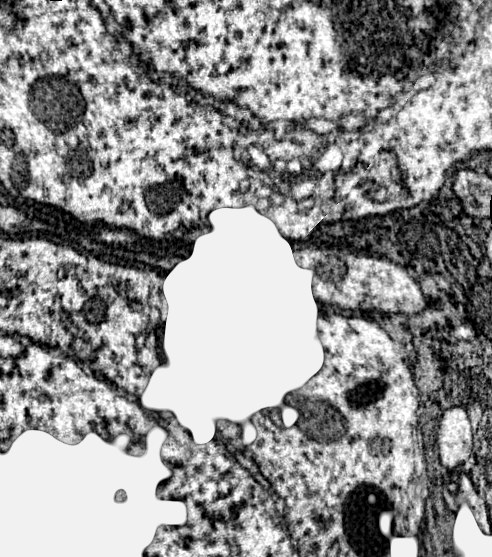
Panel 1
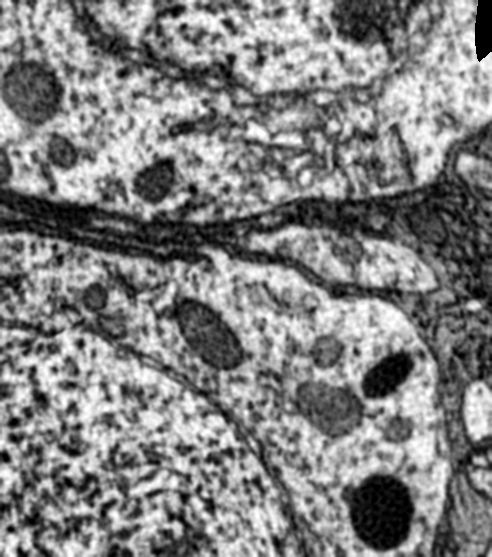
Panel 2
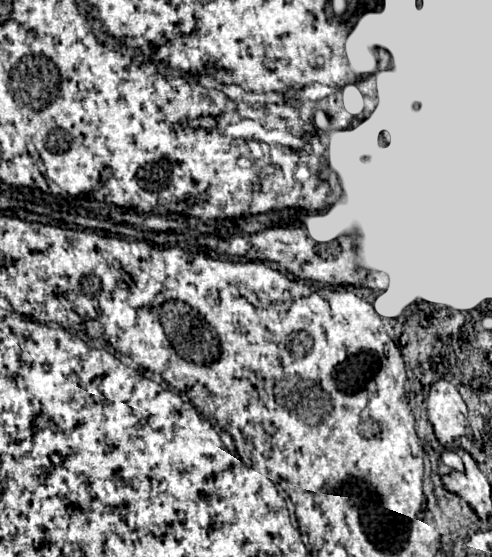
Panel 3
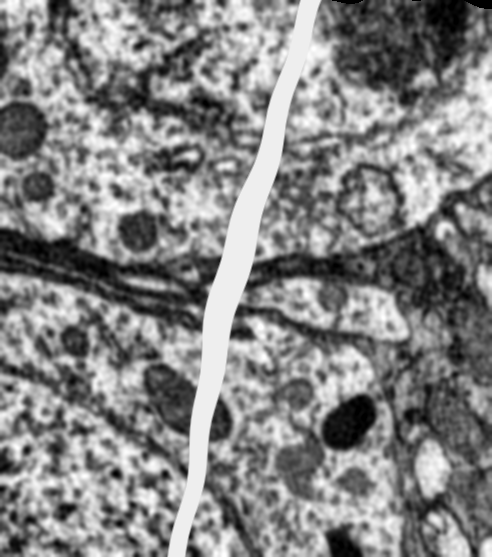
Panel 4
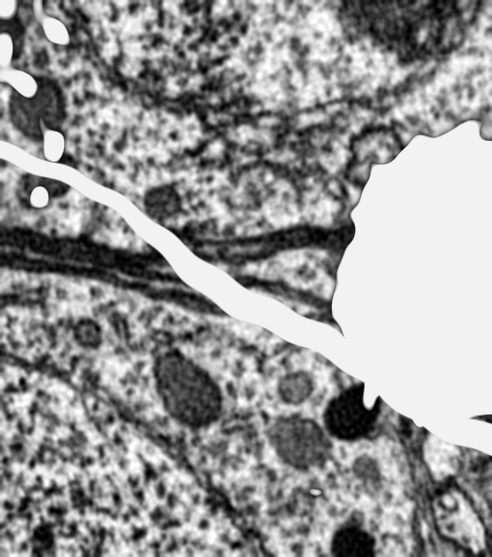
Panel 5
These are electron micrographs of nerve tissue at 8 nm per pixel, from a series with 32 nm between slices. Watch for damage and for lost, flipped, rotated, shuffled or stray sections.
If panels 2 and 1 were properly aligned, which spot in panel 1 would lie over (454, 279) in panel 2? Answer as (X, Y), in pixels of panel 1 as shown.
(445, 301)

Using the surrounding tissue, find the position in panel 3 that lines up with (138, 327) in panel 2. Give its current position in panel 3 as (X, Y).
(115, 323)

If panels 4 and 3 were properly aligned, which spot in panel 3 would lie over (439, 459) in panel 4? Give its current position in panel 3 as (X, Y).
(453, 401)

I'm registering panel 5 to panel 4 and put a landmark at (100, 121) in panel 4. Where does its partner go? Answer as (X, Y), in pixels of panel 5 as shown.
(116, 95)

